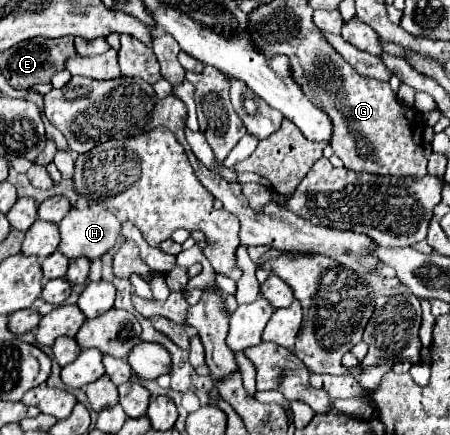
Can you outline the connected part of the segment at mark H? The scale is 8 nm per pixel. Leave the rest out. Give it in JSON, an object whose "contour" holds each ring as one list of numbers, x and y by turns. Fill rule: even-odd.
{"contour":[[73,207,65,219,61,219,59,223,59,231,61,231,61,243,59,243,59,251,65,257,87,257,89,261,99,259,101,255,105,255,109,249,113,249,121,237,121,221,117,219,117,215,111,209,105,207,85,207,85,209,77,209]]}

